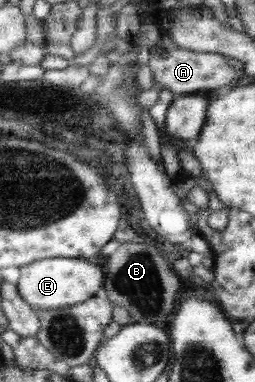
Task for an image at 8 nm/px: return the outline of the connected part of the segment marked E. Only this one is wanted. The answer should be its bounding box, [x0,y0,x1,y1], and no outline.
[17,257,105,313]

